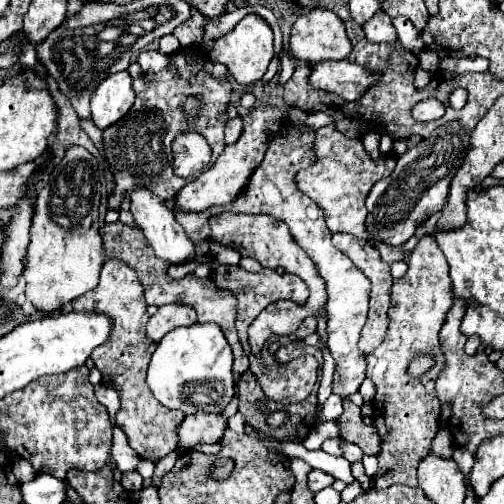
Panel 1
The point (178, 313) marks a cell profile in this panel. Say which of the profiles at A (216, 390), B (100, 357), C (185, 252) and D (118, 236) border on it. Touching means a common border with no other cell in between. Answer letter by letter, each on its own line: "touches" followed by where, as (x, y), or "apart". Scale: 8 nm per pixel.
A: touches (174, 329)
B: touches (147, 334)
C: apart
D: touches (183, 303)

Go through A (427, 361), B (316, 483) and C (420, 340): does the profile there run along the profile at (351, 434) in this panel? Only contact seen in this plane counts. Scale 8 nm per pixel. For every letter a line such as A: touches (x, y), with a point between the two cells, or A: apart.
A: apart
B: apart
C: touches (379, 439)

